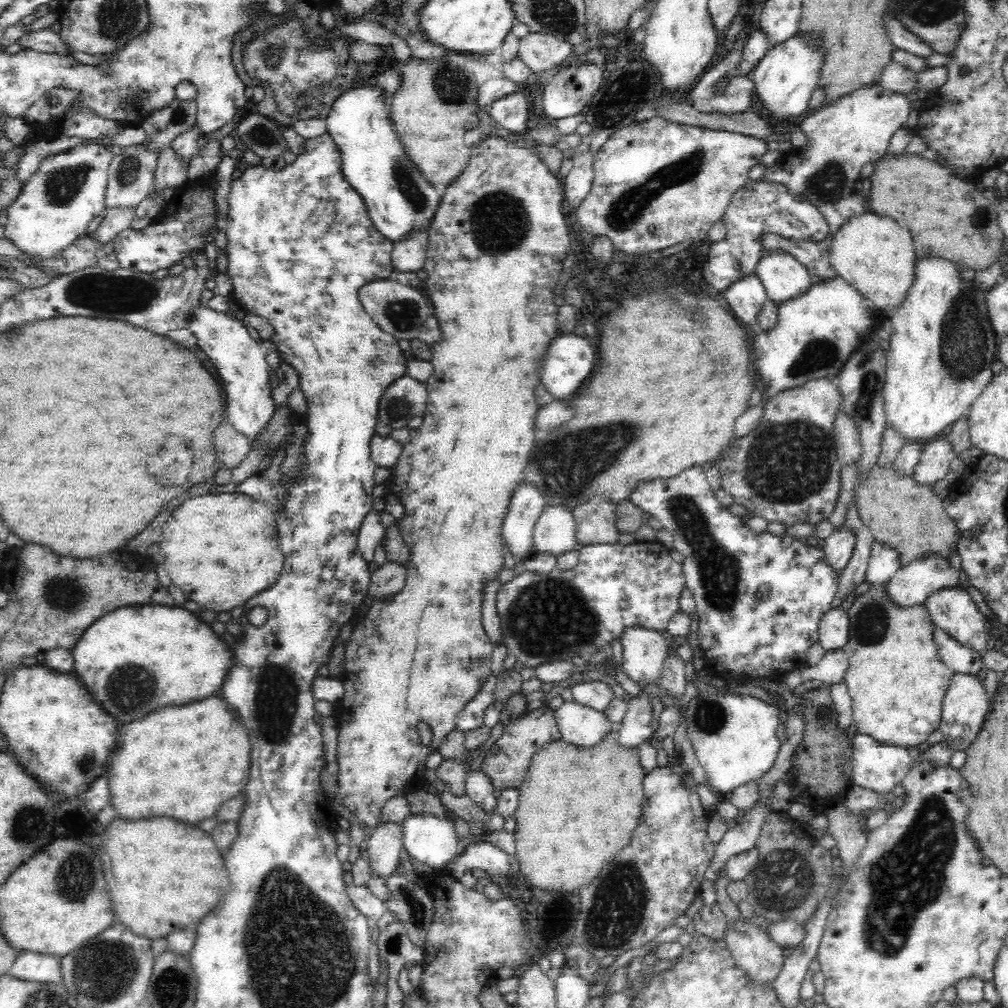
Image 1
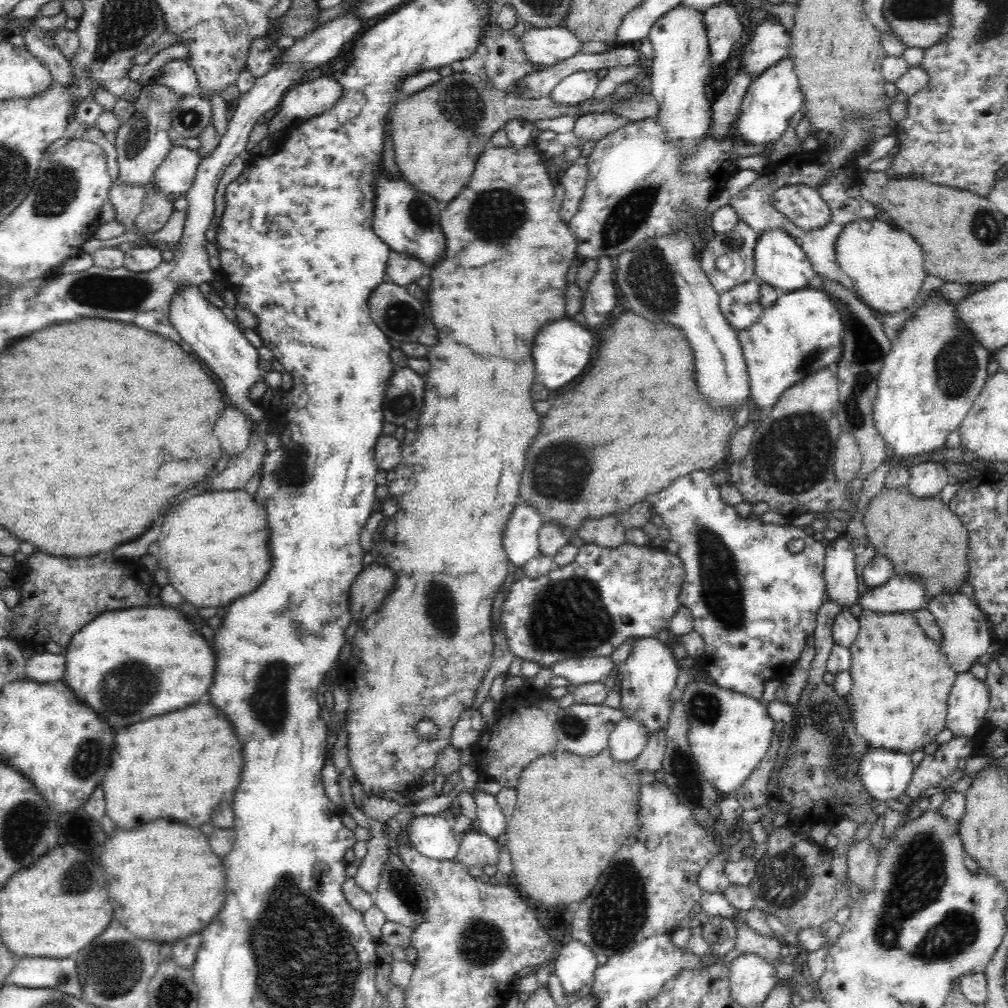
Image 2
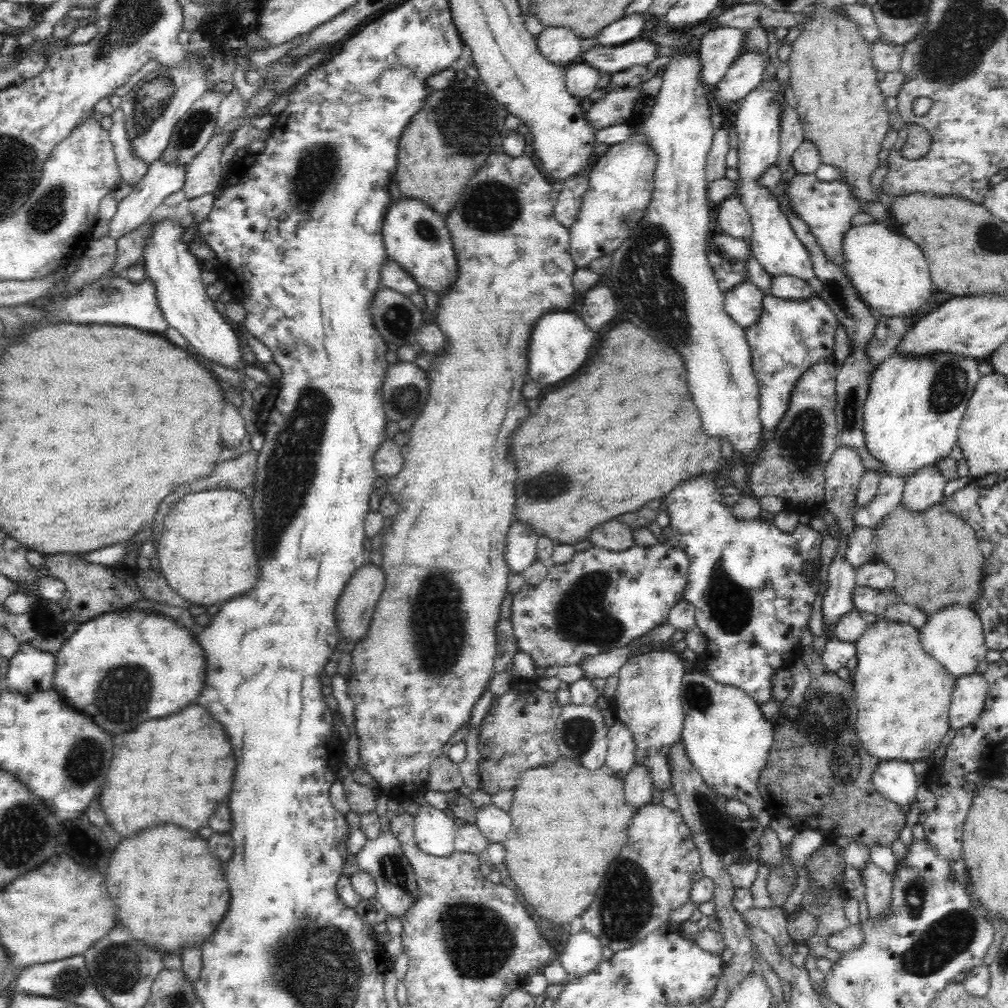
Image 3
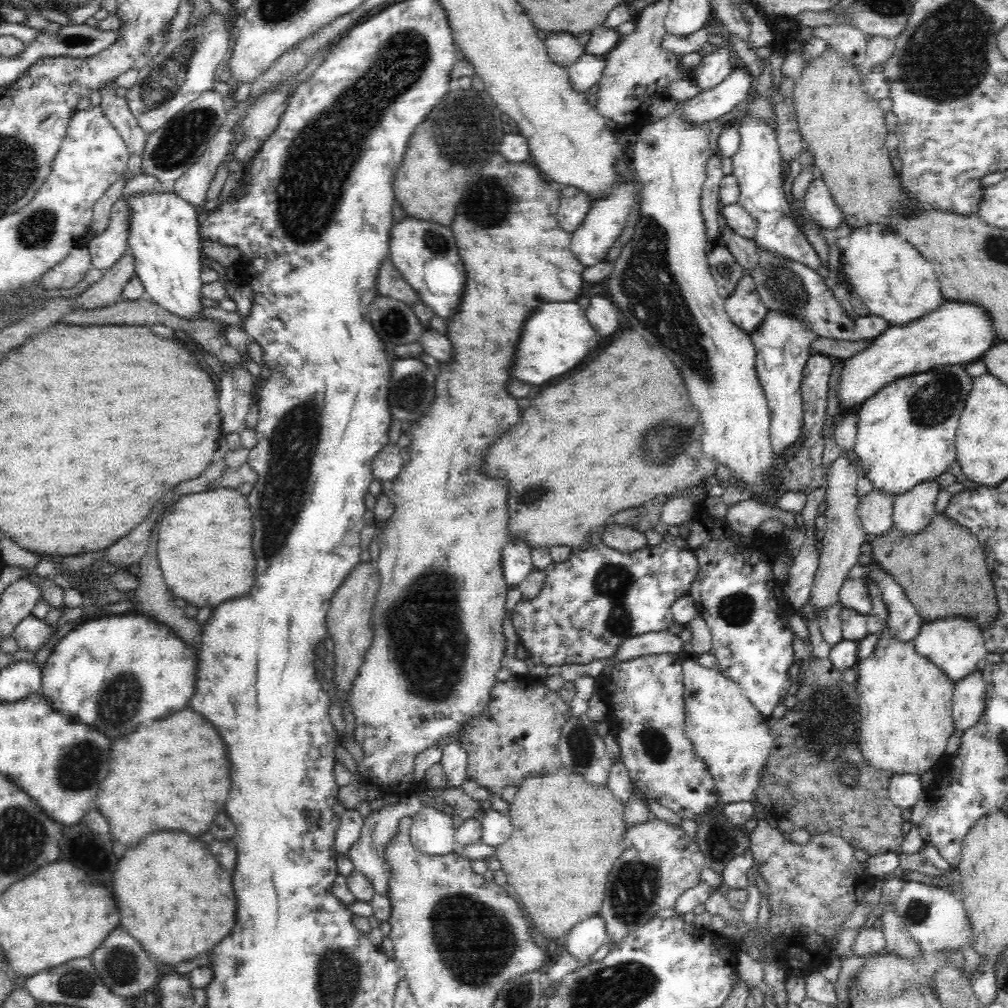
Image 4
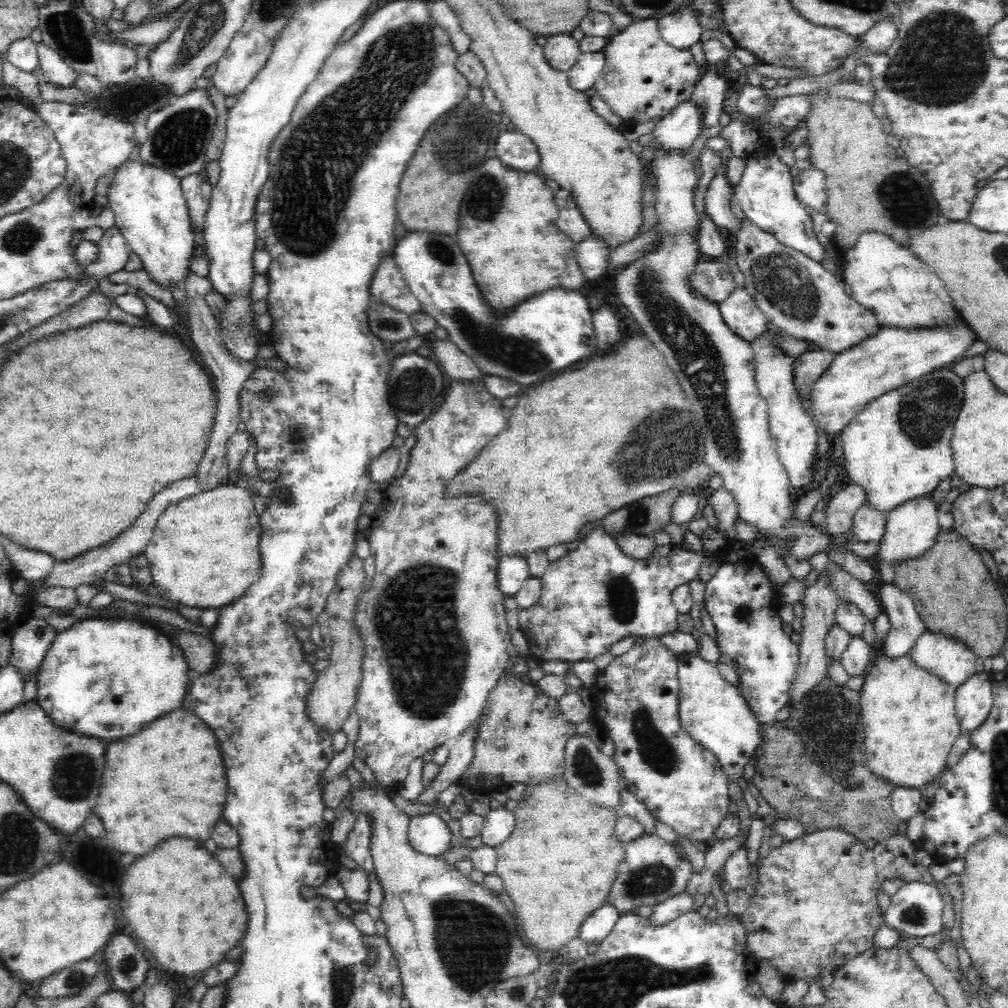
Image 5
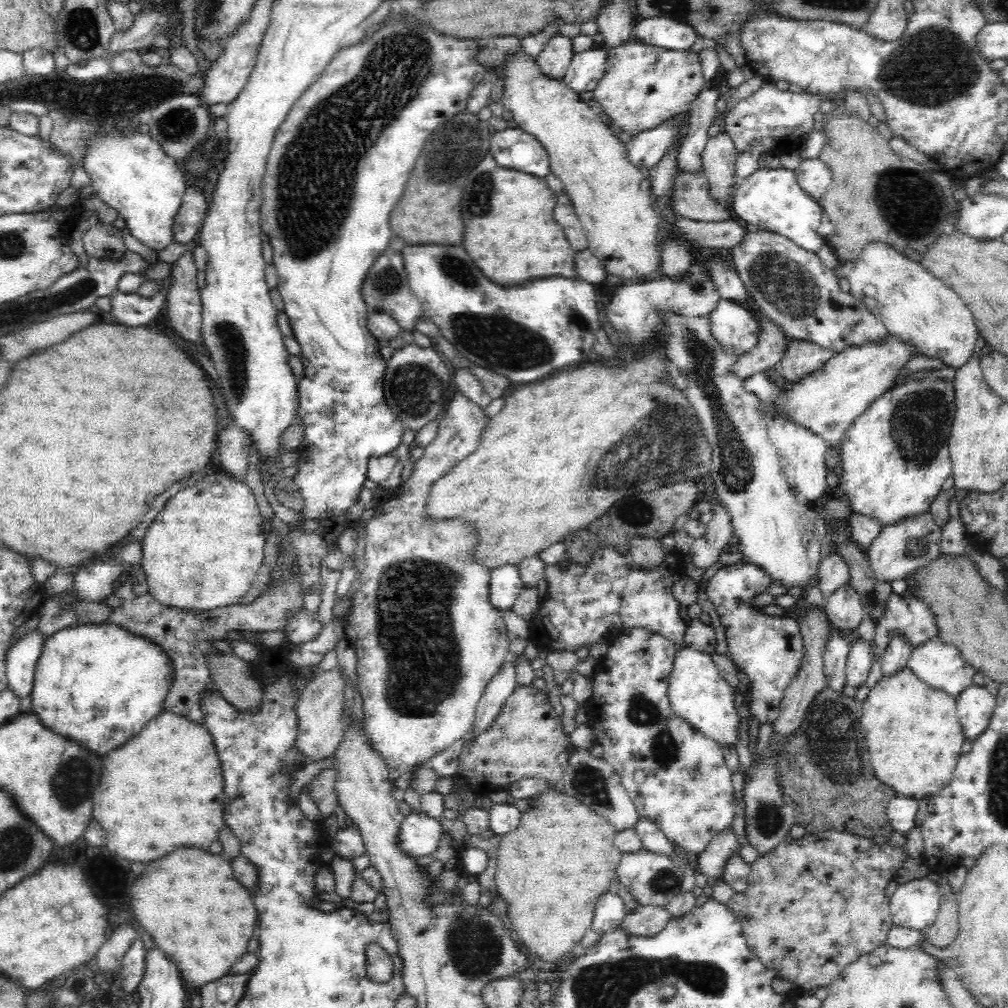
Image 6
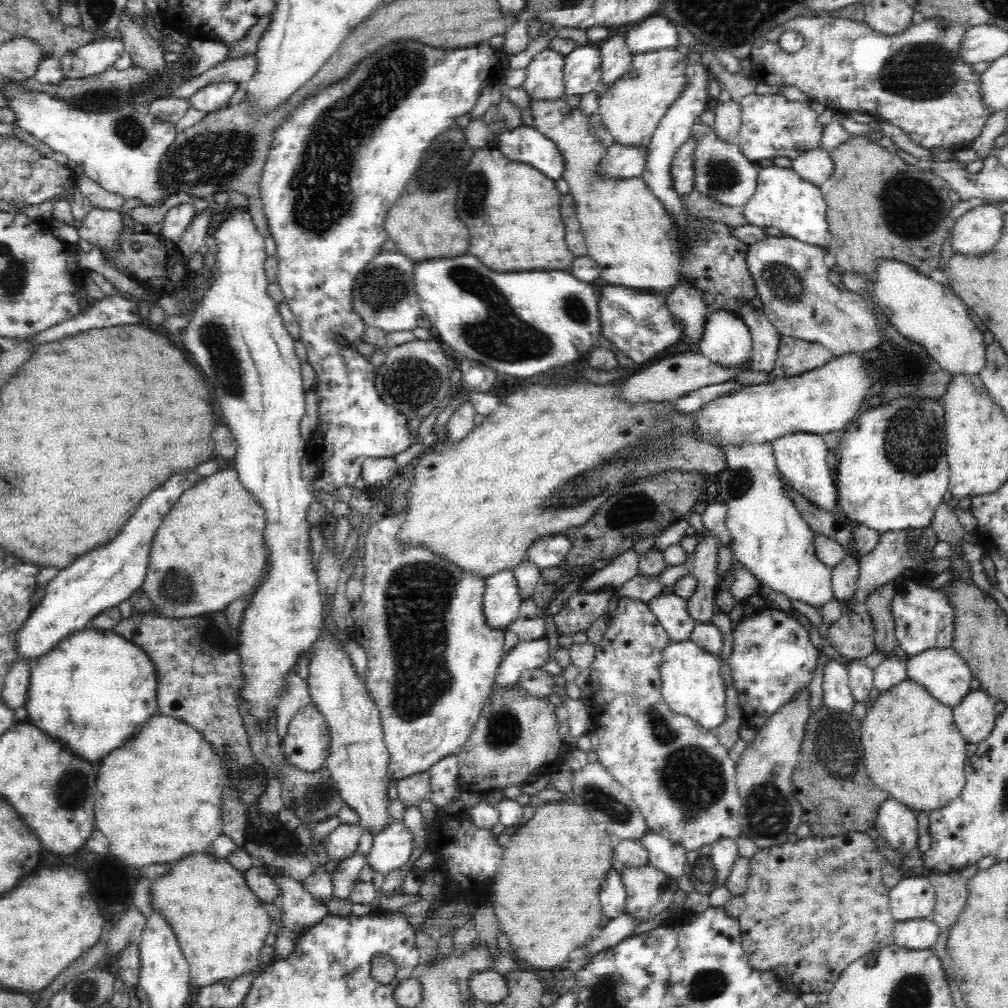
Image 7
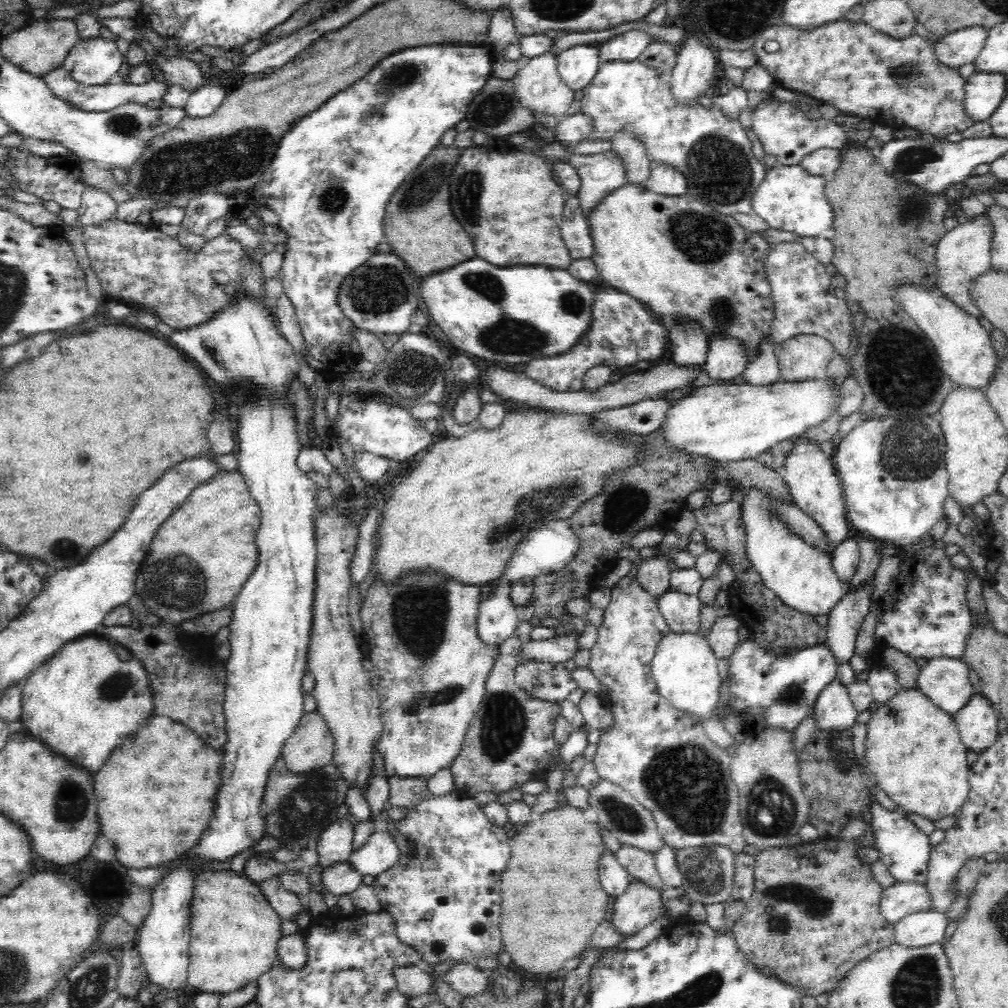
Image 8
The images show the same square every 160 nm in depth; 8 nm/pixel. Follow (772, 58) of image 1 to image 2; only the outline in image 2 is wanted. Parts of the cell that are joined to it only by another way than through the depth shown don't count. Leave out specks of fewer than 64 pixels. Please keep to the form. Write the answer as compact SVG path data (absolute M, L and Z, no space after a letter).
M790 56L781 59L770 69L753 78L752 84L746 90L741 102L738 119L734 131L745 144L764 146L768 142L776 142L784 130L788 128L790 119L798 111L804 111L804 99L799 80L794 71L794 61Z

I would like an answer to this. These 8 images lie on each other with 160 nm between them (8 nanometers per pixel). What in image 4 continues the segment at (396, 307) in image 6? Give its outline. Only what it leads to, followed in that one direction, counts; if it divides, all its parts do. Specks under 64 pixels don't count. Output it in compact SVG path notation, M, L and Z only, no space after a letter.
M386 258L380 265L377 289L380 295L412 305L419 299L418 293L406 282L403 274Z

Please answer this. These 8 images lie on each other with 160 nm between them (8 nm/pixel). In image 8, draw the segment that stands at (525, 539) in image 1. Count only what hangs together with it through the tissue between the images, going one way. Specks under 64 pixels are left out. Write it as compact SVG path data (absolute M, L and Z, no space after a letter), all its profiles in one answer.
M498 582L479 604L477 629L479 639L491 647L498 647L509 639L519 625L518 605L510 598L512 583Z

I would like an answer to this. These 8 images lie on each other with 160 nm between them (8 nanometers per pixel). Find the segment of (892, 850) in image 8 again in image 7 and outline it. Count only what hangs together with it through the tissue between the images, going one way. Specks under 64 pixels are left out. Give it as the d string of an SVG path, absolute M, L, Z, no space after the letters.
M890 797L880 805L877 812L877 819L875 820L875 828L879 832L879 836L886 838L887 846L898 850L899 854L903 856L902 871L906 870L908 876L916 876L915 873L922 872L925 868L922 853L915 850L916 842L919 838L916 815L917 813L914 810Z

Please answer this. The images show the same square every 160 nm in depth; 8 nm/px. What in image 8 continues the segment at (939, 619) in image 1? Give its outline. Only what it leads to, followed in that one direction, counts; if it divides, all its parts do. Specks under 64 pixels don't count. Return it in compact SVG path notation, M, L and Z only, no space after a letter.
M938 656L928 659L918 668L916 688L936 707L948 714L956 715L974 694L969 680L969 670L969 665L961 658Z

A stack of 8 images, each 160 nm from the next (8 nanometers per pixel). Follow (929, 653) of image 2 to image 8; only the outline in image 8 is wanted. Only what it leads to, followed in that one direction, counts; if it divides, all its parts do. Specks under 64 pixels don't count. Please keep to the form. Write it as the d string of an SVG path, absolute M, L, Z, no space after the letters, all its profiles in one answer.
M901 688L890 700L886 700L884 704L881 704L871 714L869 721L866 724L867 735L865 739L865 762L868 772L872 775L874 782L883 790L898 806L902 806L906 812L912 812L912 814L920 814L928 820L938 820L938 818L944 818L944 816L952 816L956 812L961 810L962 804L965 803L966 796L970 790L969 785L969 768L970 764L967 761L966 745L961 741L957 724L955 723L954 717L947 712L944 712L941 708L935 706L934 703L918 688Z

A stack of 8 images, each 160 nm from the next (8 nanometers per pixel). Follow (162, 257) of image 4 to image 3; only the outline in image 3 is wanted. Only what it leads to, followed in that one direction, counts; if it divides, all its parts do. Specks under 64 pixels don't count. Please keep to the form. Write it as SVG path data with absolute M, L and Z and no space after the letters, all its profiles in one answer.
M160 220L156 226L151 225L151 235L143 245L142 263L147 278L155 284L160 312L167 324L186 338L190 352L201 360L230 370L245 369L248 362L243 359L238 336L214 306L215 302L206 292L207 286L200 282L200 264L182 242L182 226L170 220Z

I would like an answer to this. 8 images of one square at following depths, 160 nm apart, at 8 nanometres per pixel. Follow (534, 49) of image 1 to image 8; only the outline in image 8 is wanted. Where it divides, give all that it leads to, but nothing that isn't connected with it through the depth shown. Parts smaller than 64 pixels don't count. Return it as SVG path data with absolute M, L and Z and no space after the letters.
M554 52L528 60L526 67L511 81L514 83L517 97L522 106L534 115L541 112L542 114L552 114L558 118L558 114L564 114L570 108L574 91L570 90L567 84L564 84L560 73L558 73L558 58Z

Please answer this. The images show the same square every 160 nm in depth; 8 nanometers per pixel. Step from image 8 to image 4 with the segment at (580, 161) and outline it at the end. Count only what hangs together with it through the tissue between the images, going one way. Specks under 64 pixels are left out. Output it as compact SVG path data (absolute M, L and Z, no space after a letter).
M736 64L732 73L728 74L720 84L703 90L697 97L687 100L682 109L683 118L690 124L717 121L738 105L744 104L750 92L750 86L756 82L745 66Z

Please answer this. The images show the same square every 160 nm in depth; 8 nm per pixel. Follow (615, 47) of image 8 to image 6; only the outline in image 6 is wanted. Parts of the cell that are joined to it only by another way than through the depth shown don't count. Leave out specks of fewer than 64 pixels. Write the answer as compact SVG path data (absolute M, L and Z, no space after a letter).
M665 16L642 19L633 27L633 34L646 44L674 51L695 49L698 38L692 26Z

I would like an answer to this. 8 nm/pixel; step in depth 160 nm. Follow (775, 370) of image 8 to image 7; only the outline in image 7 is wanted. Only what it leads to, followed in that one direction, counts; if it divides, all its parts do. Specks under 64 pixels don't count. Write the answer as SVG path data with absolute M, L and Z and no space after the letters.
M746 300L741 301L737 314L748 325L753 340L751 368L760 372L770 372L777 358L781 334L762 309L752 307Z

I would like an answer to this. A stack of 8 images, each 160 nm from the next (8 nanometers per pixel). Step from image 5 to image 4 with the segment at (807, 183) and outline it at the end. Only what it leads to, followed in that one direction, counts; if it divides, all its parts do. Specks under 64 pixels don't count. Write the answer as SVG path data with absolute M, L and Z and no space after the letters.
M822 178L814 179L808 185L802 200L803 208L822 230L834 230L842 224L843 212L834 203L834 198Z

